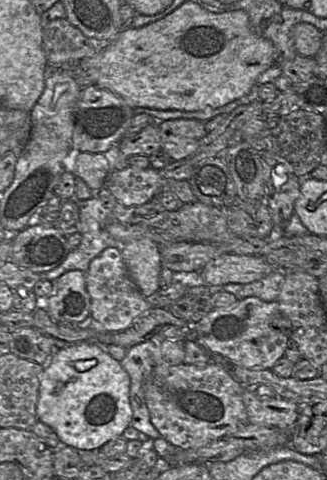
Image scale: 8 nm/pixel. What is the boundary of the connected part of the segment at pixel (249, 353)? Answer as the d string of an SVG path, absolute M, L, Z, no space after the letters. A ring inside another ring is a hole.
M245 297L229 307L212 309L193 326L193 337L209 353L222 355L231 363L249 369L270 369L284 355L288 343L285 328L290 320L282 316L280 303Z

